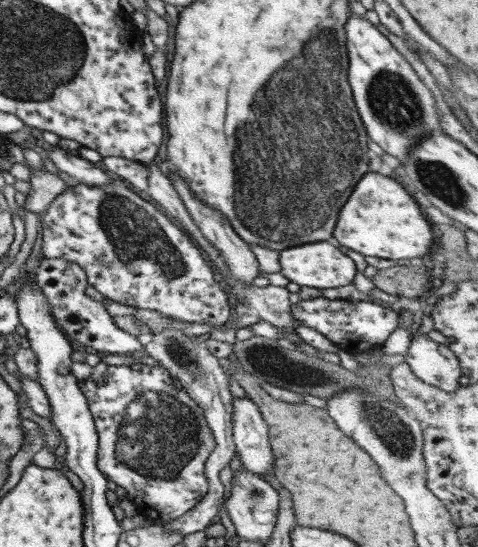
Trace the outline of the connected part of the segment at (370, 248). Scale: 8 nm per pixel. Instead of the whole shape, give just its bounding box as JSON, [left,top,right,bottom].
[333,172,433,262]

